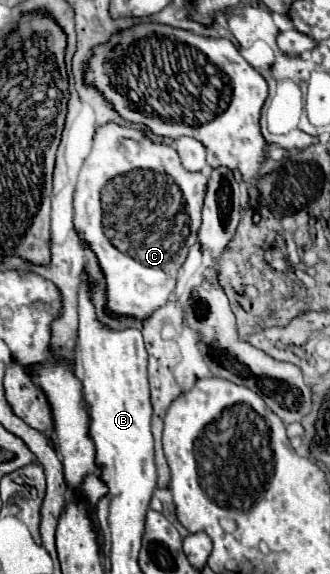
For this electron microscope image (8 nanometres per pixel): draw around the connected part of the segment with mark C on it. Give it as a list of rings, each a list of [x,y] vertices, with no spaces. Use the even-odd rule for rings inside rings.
[[[108,123],[96,131],[92,151],[84,161],[76,181],[74,225],[82,239],[98,255],[100,267],[106,275],[106,311],[112,315],[132,315],[136,319],[146,319],[152,311],[170,299],[170,293],[176,285],[176,273],[186,261],[188,249],[196,243],[202,199],[206,193],[206,177],[202,173],[186,171],[174,147],[152,143],[144,135],[138,139],[138,135],[142,133],[132,133],[128,127],[118,127],[114,123]],[[186,207],[192,207],[192,215],[186,211]]]

